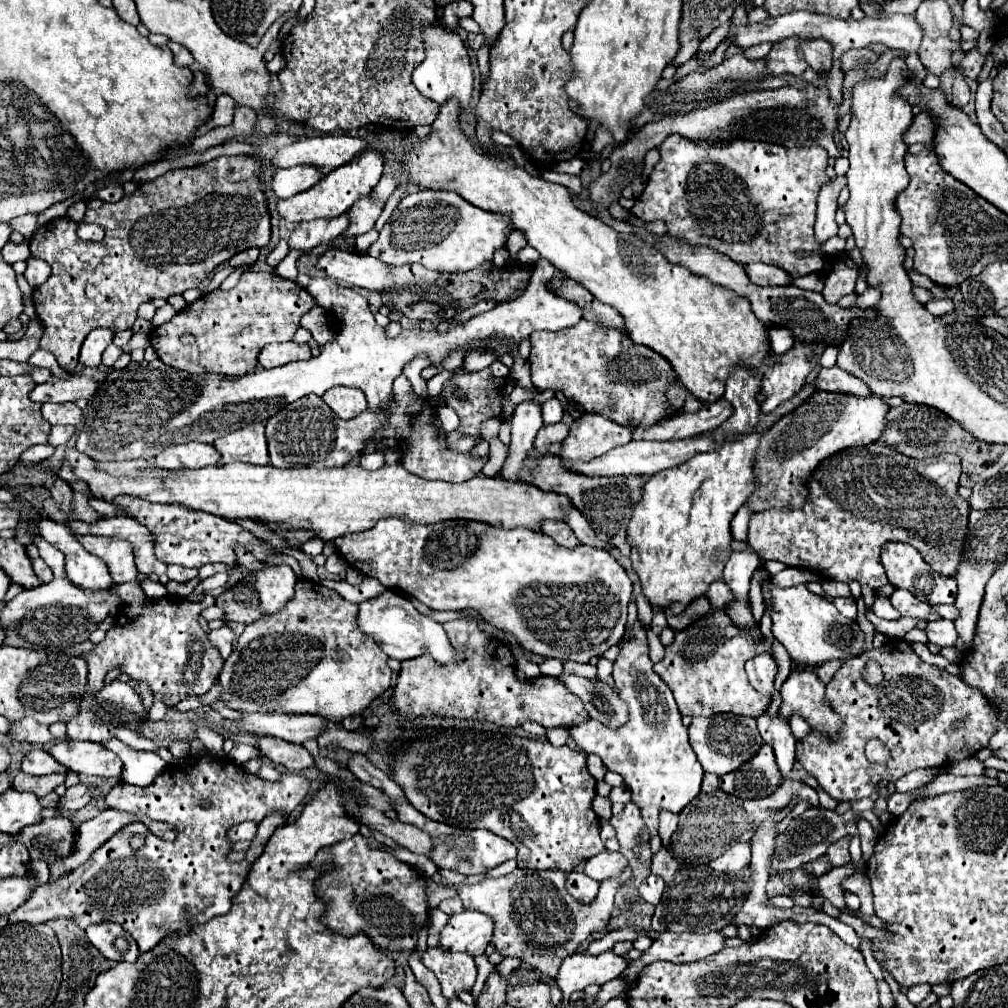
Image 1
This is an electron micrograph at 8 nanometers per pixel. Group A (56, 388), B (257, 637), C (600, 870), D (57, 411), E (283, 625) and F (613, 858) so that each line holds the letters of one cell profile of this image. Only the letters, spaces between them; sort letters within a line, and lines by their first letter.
A
B E
C F
D

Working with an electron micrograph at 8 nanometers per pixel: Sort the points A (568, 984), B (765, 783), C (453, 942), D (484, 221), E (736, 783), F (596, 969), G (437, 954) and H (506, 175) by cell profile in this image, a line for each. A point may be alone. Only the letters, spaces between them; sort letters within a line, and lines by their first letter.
A F
B E
C
D
G
H

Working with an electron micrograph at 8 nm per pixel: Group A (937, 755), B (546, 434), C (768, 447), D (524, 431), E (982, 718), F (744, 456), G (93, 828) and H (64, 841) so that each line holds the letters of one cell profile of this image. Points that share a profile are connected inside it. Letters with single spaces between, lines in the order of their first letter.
A E
B
C
D
F
G
H

